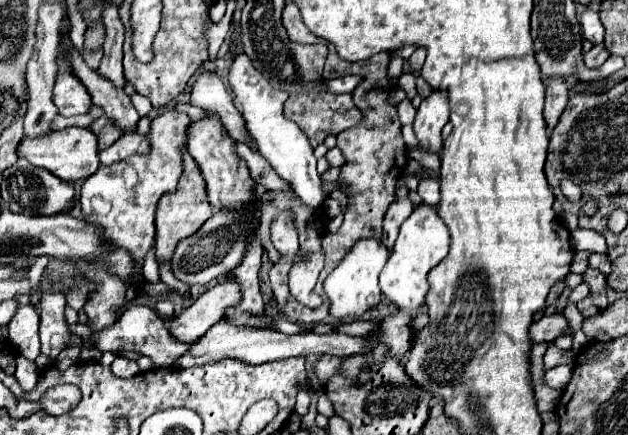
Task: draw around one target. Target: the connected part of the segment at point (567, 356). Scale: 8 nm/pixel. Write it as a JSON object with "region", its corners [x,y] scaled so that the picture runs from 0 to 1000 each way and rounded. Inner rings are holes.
{"region":[[[873,786],[873,805],[866,818],[866,841],[882,846],[892,837],[914,837],[914,809],[911,805],[892,805],[882,786]]]}

